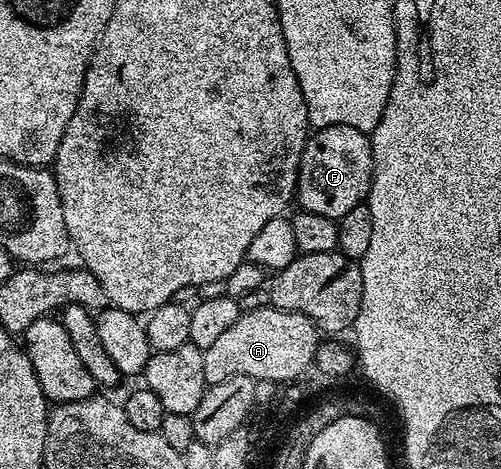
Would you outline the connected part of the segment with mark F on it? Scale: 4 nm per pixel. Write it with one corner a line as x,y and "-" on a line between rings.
332,125
310,132
301,156
301,168
297,170
295,201
304,212
339,219
351,211
351,207
362,204
373,181
373,146
370,138
355,127

